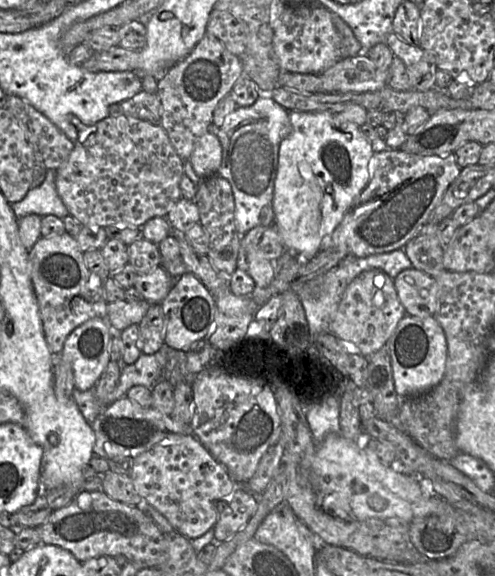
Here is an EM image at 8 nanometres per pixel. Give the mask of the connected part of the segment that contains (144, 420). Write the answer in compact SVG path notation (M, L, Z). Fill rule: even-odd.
M126 397L114 401L94 422L92 429L95 432L93 452L95 456L112 460L113 458L132 457L150 450L169 435L192 435L190 424L180 424L157 409L142 408Z

